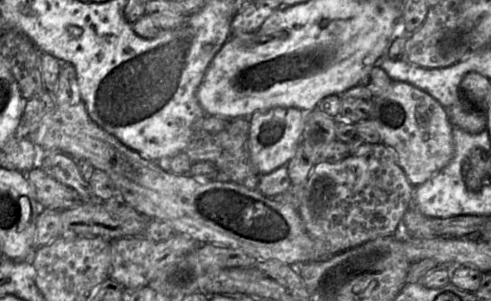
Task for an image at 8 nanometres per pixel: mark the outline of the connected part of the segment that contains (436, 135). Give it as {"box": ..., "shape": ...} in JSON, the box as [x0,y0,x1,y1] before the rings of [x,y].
{"box":[368,81,454,187],"shape":[[[392,81],[386,92],[380,96],[373,96],[371,118],[368,119],[375,121],[382,143],[395,154],[399,166],[413,187],[433,177],[454,157],[453,125],[449,121],[445,108],[431,95],[411,84]]]}

